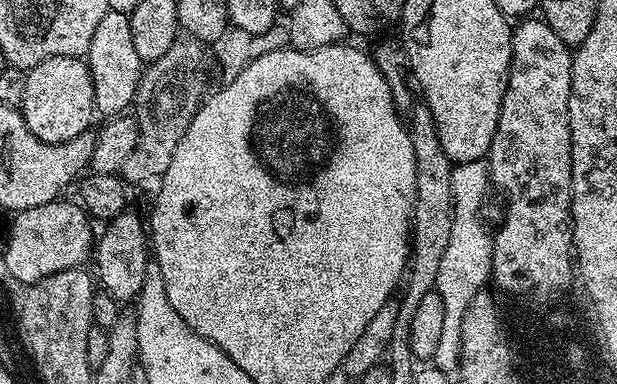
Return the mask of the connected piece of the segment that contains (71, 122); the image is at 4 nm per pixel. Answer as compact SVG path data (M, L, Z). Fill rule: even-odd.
M56 56L28 69L27 90L19 111L35 138L58 144L90 131L89 123L95 117L94 102L95 90L88 63L79 56Z

